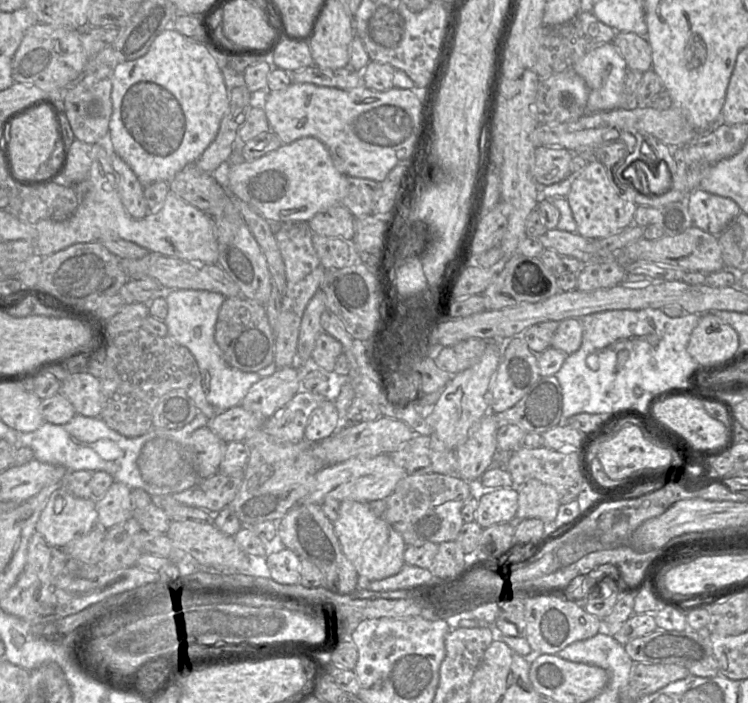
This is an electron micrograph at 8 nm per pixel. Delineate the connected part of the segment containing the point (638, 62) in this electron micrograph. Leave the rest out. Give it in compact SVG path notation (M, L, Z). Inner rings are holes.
M617 32L612 43L629 70L644 73L652 68L652 51L646 37L632 32Z

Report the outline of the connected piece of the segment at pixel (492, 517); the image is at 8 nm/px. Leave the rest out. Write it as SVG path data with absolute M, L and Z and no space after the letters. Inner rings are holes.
M517 487L479 490L475 521L483 529L499 523L509 523L516 516L517 509Z

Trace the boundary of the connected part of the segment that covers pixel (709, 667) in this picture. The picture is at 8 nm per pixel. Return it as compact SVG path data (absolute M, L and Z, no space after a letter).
M657 627L650 634L630 640L624 648L634 663L677 664L686 667L691 675L700 677L713 677L719 674L710 637L705 631L695 631L689 627L684 630L666 630Z

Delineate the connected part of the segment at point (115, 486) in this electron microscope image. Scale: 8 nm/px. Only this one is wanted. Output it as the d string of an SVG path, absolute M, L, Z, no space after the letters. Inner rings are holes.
M114 482L106 494L96 499L98 525L109 529L132 516L131 489L121 482Z

